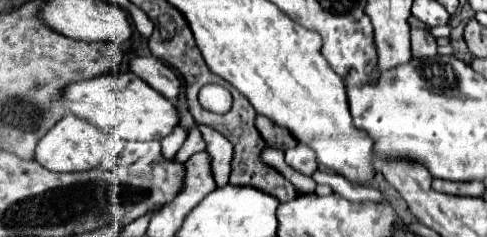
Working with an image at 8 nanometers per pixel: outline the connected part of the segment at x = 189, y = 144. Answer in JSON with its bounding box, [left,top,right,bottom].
[173,127,205,163]

